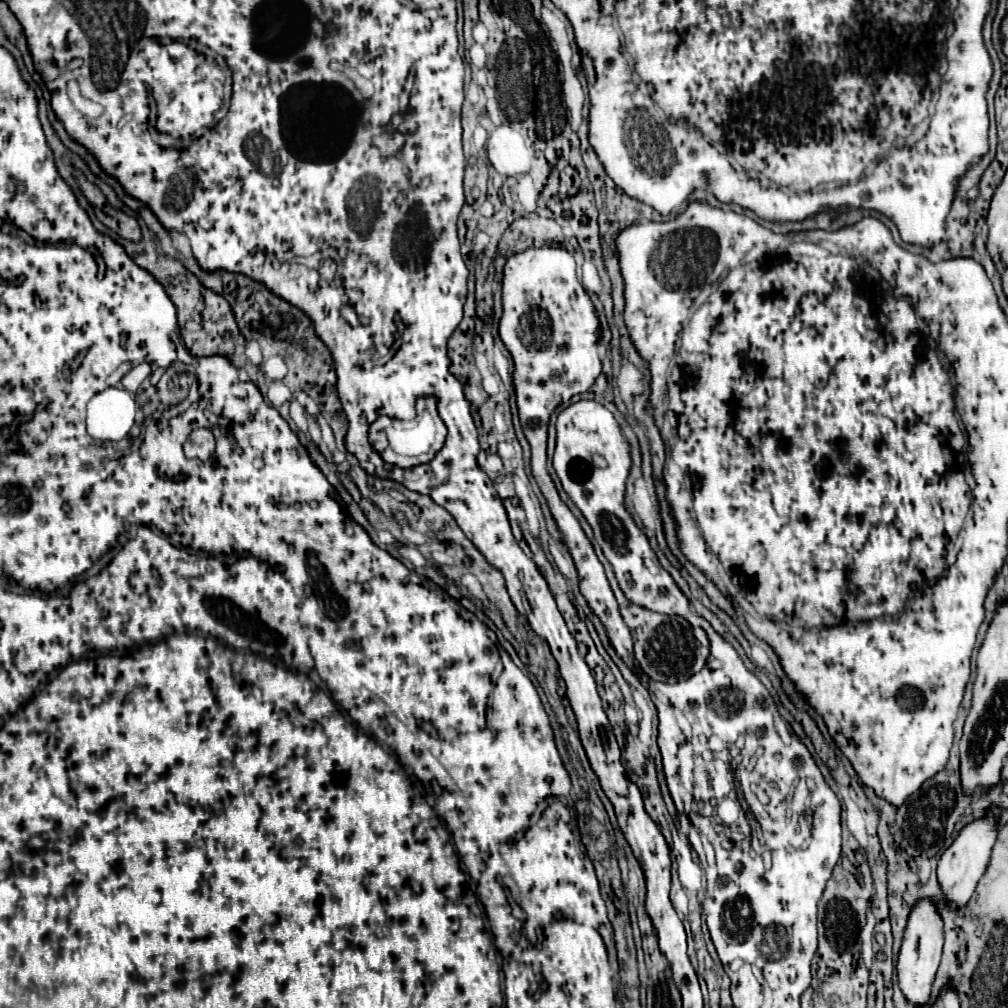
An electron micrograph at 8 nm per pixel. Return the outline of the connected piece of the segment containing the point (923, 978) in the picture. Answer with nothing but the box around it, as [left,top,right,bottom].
[896,900,942,1006]

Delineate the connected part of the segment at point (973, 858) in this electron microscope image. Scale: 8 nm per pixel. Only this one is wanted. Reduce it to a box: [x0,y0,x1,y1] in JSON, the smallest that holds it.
[938,808,996,910]

